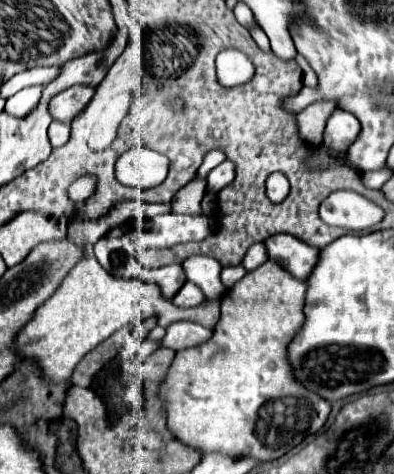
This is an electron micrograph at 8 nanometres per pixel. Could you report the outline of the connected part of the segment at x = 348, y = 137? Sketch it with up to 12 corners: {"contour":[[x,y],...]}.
{"contour":[[336,108],[324,144],[346,152],[360,134],[356,116]]}

